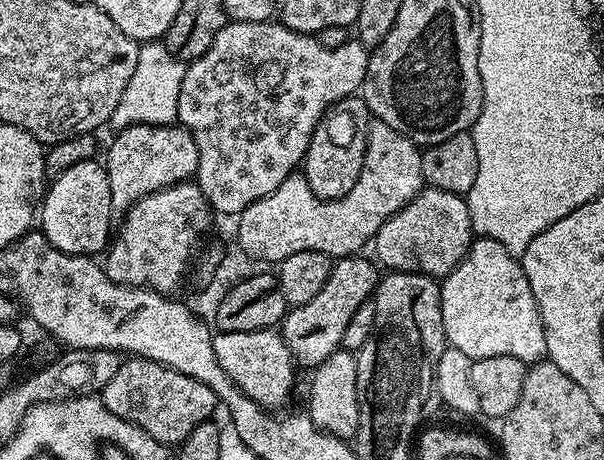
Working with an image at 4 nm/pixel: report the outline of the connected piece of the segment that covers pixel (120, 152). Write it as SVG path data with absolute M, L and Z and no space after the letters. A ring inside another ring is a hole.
M135 125L116 132L109 152L103 158L103 166L111 185L111 205L114 216L124 216L143 197L172 183L192 180L197 173L199 153L191 133L180 125L156 127Z

